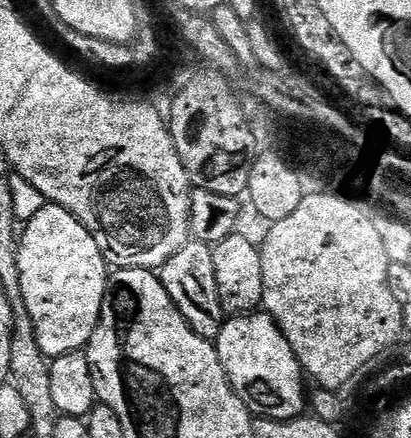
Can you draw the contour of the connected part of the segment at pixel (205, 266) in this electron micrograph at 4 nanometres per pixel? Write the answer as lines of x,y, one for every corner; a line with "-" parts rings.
197,241
183,243
175,255
168,257
168,261
157,268
156,274
190,328
200,337
217,340
224,322
224,312
216,285
216,267
211,244

